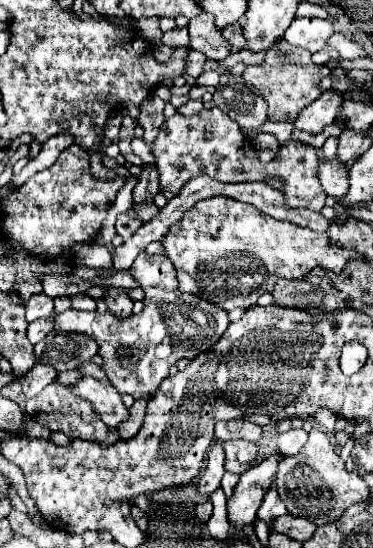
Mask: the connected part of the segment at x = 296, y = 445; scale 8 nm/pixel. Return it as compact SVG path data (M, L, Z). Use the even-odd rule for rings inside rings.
M289 430L289 432L281 434L279 440L277 440L279 452L285 452L287 456L297 454L303 448L305 442L307 442L307 432L305 430Z

